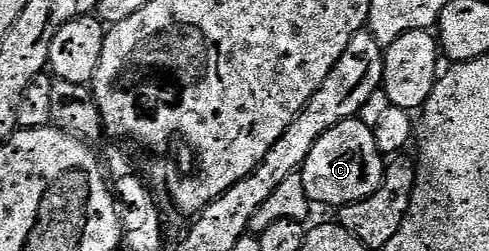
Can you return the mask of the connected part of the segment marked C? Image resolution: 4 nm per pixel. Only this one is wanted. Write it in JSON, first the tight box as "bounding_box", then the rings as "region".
{"bounding_box":[298,117,386,209],"region":[[[357,117],[342,121],[334,125],[334,129],[326,129],[326,133],[314,141],[310,157],[306,157],[298,172],[302,177],[302,185],[306,185],[306,197],[313,204],[325,203],[332,209],[339,209],[368,199],[381,185],[386,159],[380,154],[378,141],[374,141],[371,126],[362,120]]]}

